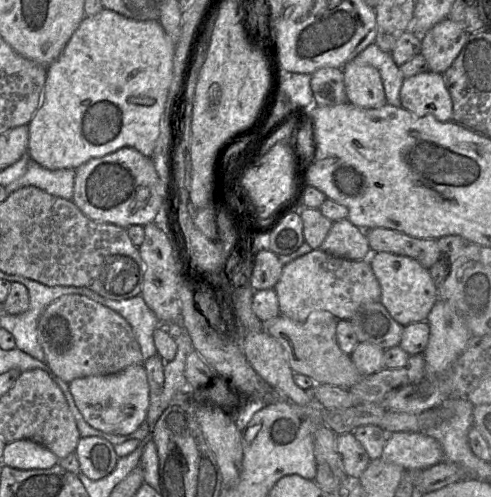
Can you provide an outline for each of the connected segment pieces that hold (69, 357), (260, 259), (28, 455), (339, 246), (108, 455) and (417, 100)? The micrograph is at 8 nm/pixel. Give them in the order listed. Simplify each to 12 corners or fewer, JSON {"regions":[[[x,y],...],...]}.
{"regions":[[[82,295],[38,320],[66,383],[144,363],[129,323]],[[278,254],[254,255],[251,286],[274,288],[283,267]],[[25,439],[7,443],[3,465],[22,470],[51,468],[59,460]],[[348,219],[334,221],[320,249],[367,260],[366,234]],[[80,437],[75,453],[91,480],[109,475],[118,461],[114,445]],[[442,74],[405,78],[401,107],[418,117],[452,121]]]}

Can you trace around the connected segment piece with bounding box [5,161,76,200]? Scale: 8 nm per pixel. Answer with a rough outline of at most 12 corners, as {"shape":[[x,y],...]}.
{"shape":[[30,161],[5,186],[37,187],[72,200],[76,169],[46,169]]}

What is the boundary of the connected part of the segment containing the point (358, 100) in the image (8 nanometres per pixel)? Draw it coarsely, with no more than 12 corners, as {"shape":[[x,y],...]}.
{"shape":[[353,60],[342,68],[348,102],[387,103],[378,70]]}

